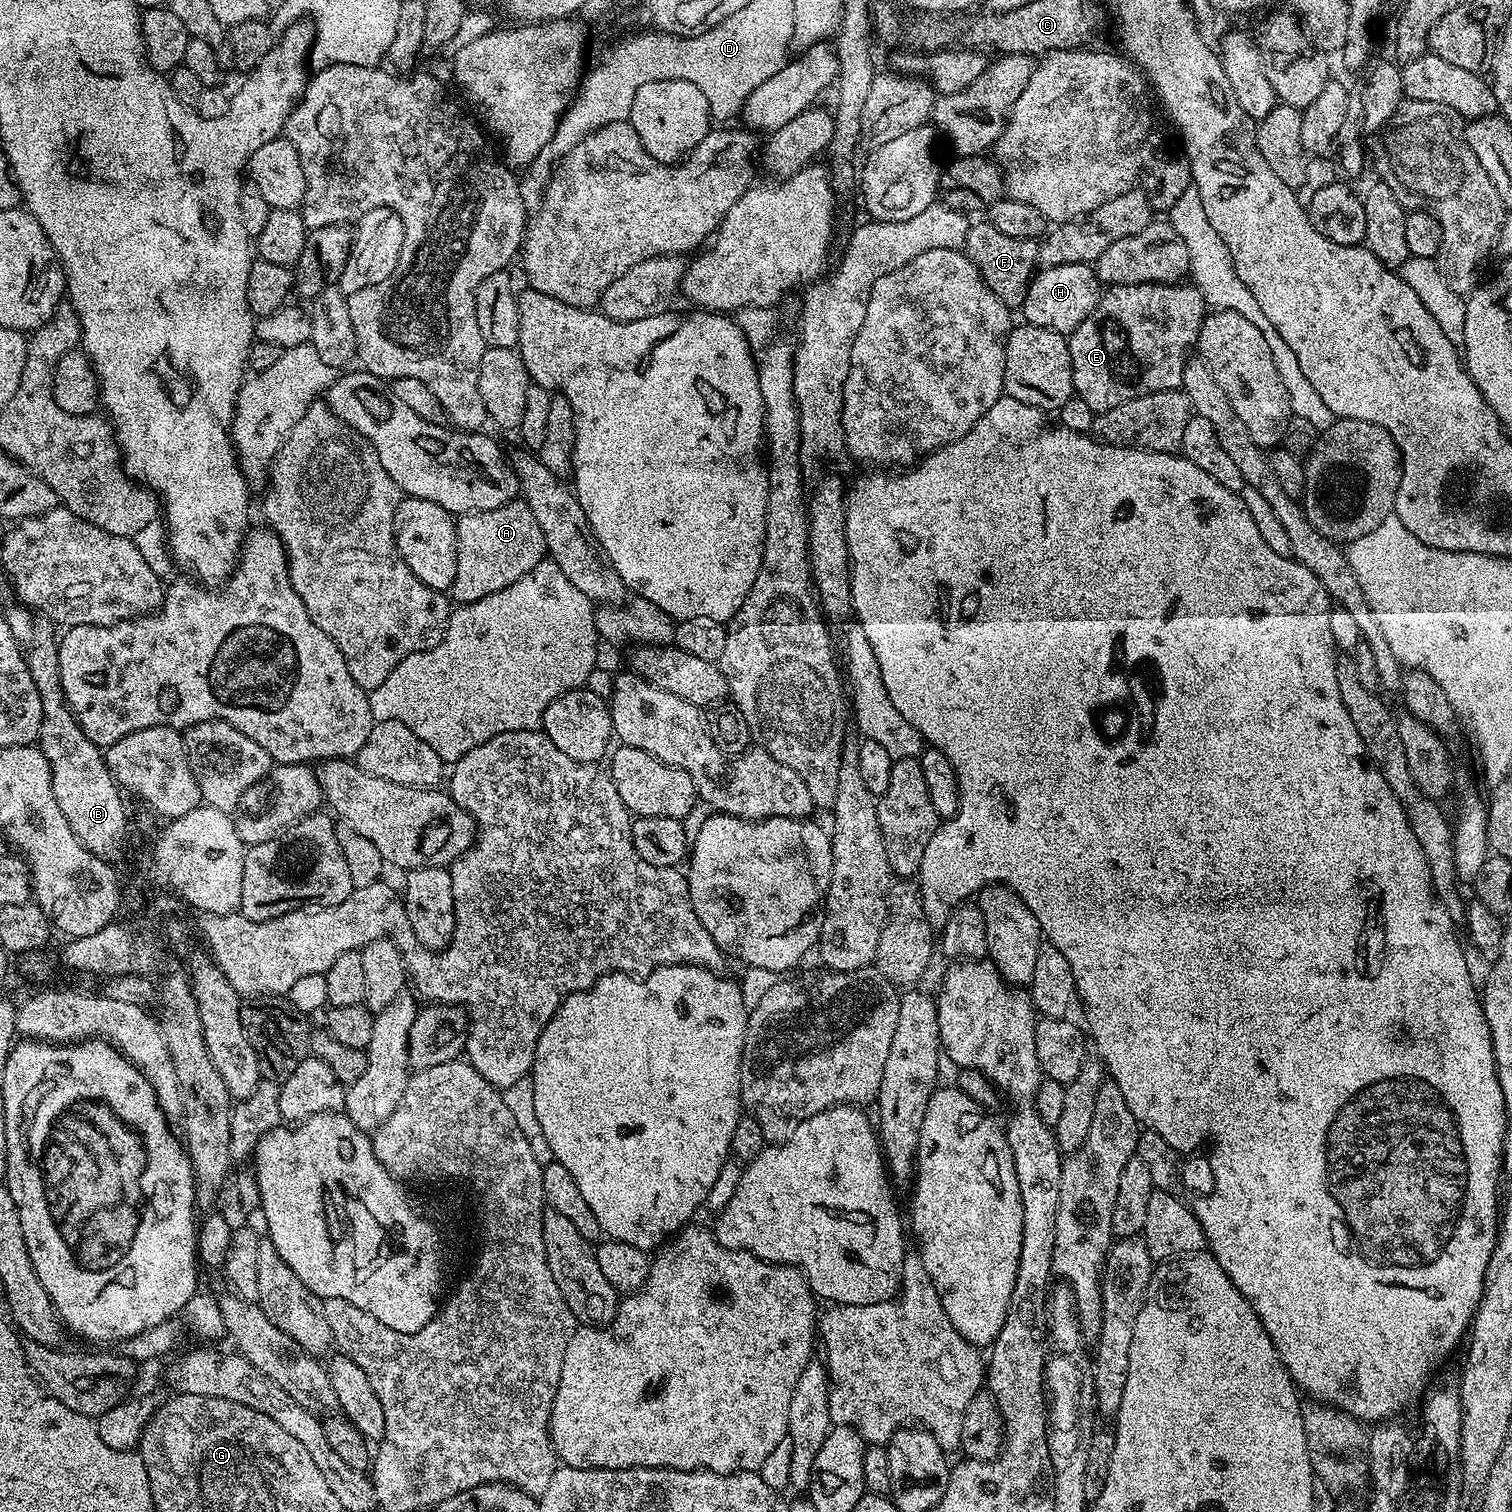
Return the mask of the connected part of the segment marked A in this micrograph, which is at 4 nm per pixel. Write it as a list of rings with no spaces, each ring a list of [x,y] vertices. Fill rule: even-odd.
[[[517,498],[494,510],[467,512],[456,520],[456,574],[450,586],[451,599],[461,604],[472,604],[488,594],[509,588],[519,578],[532,572],[534,566],[547,555],[542,528],[523,499]]]

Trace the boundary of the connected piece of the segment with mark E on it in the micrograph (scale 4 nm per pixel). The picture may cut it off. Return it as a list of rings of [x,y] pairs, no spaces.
[[[1190,282],[1174,284],[1114,284],[1101,295],[1098,306],[1068,336],[1072,387],[1096,413],[1105,412],[1130,398],[1162,390],[1183,389],[1184,365],[1190,359],[1206,315],[1202,294]]]

